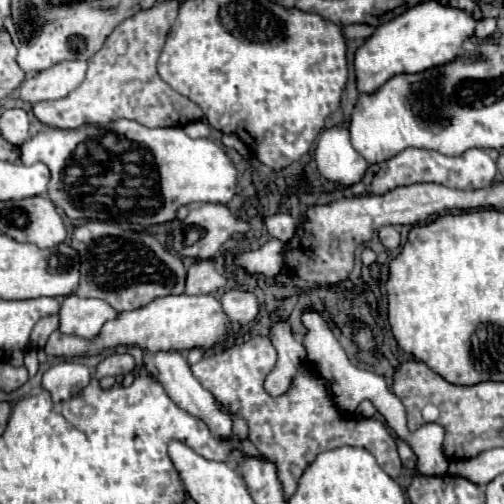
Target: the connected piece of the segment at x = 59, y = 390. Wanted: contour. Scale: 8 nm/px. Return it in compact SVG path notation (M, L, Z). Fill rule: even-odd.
M58 362L52 368L44 372L42 386L52 394L54 402L72 398L74 390L76 394L88 386L92 380L92 372L84 364L76 362Z

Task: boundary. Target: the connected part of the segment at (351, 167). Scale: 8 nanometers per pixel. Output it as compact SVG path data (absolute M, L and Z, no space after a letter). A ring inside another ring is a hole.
M348 122L326 128L318 140L314 160L318 172L338 184L356 184L366 174L368 162L352 148Z

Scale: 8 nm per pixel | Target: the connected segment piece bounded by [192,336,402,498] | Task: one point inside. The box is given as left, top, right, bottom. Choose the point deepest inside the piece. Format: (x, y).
(293, 428)

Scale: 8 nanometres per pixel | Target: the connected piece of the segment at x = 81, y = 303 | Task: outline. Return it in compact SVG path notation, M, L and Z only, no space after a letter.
M70 294L62 298L60 306L60 332L80 338L94 338L106 320L116 318L116 310L102 300L88 300Z

